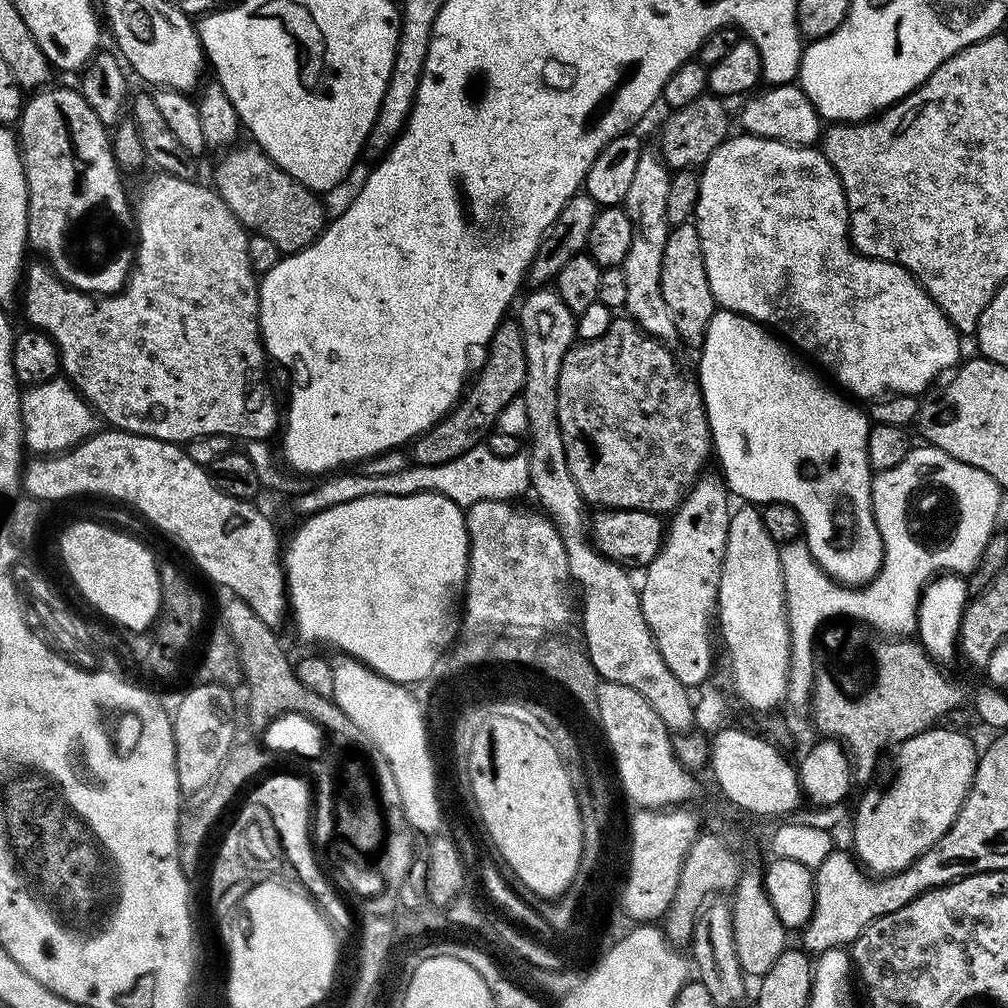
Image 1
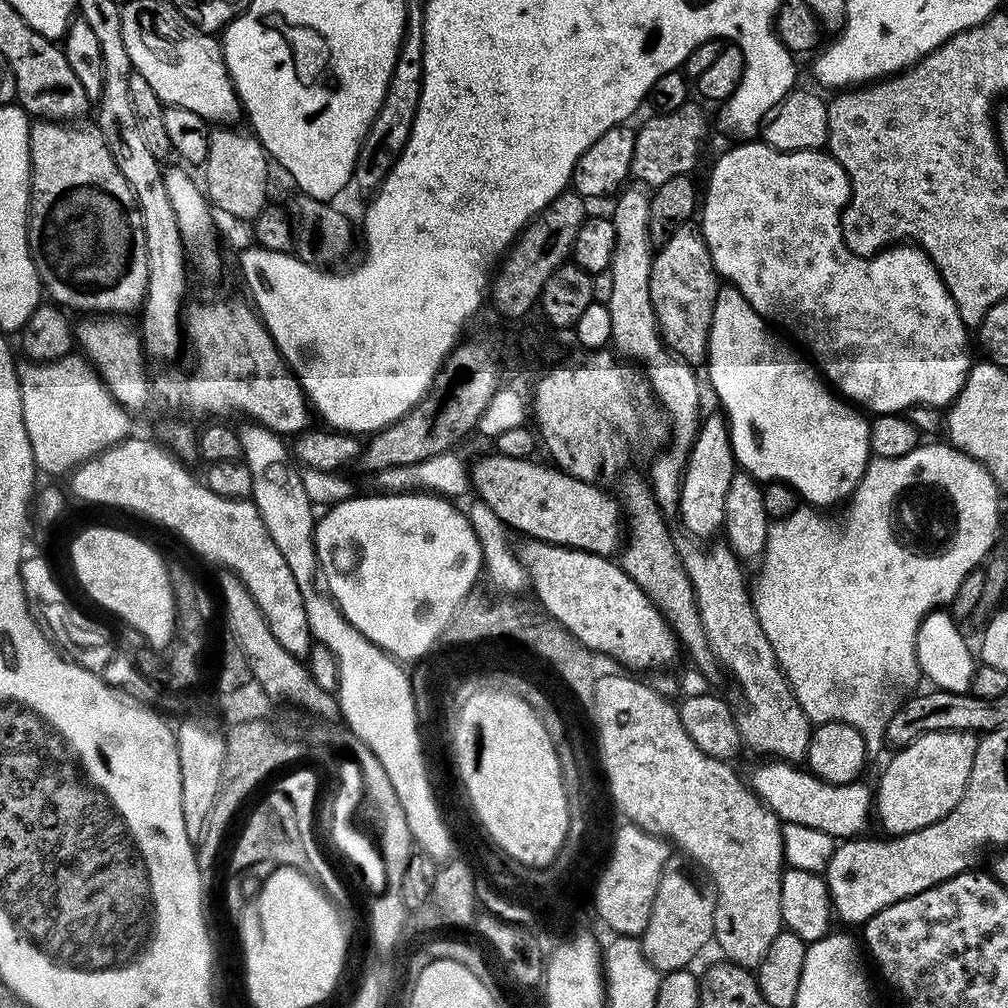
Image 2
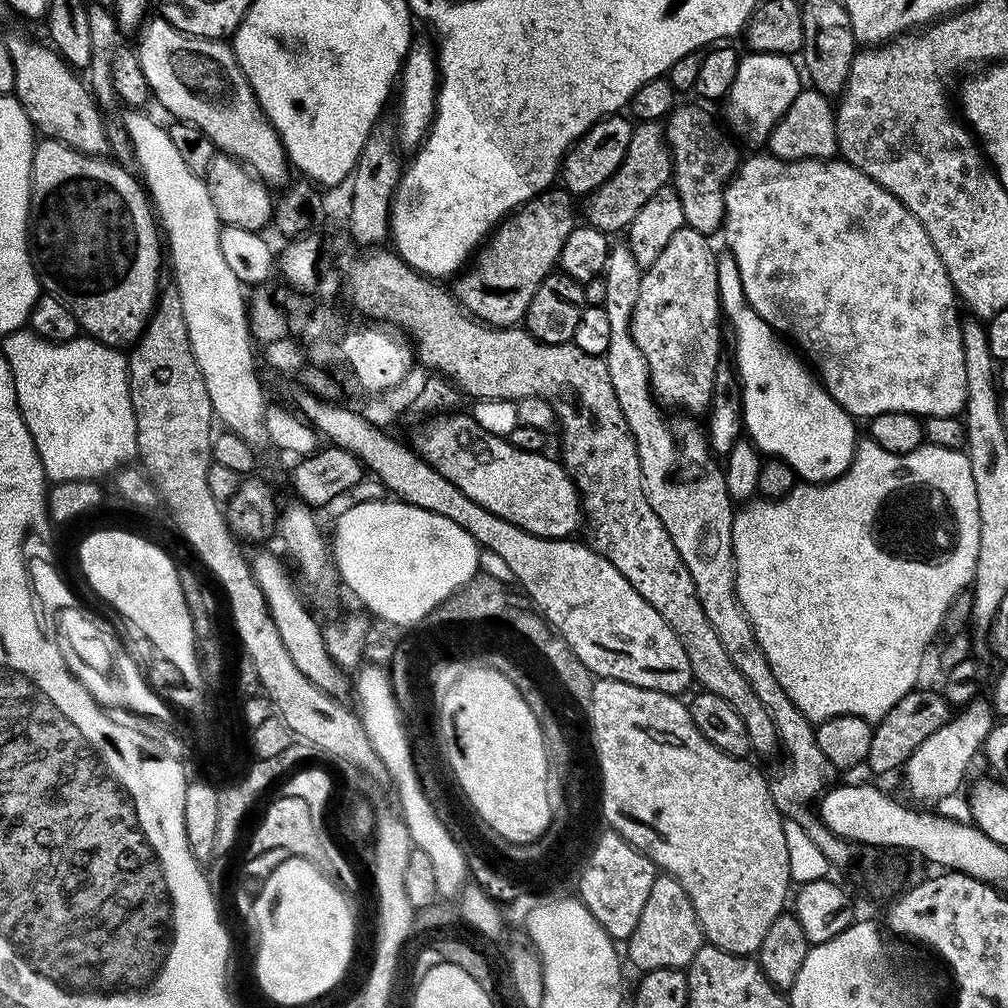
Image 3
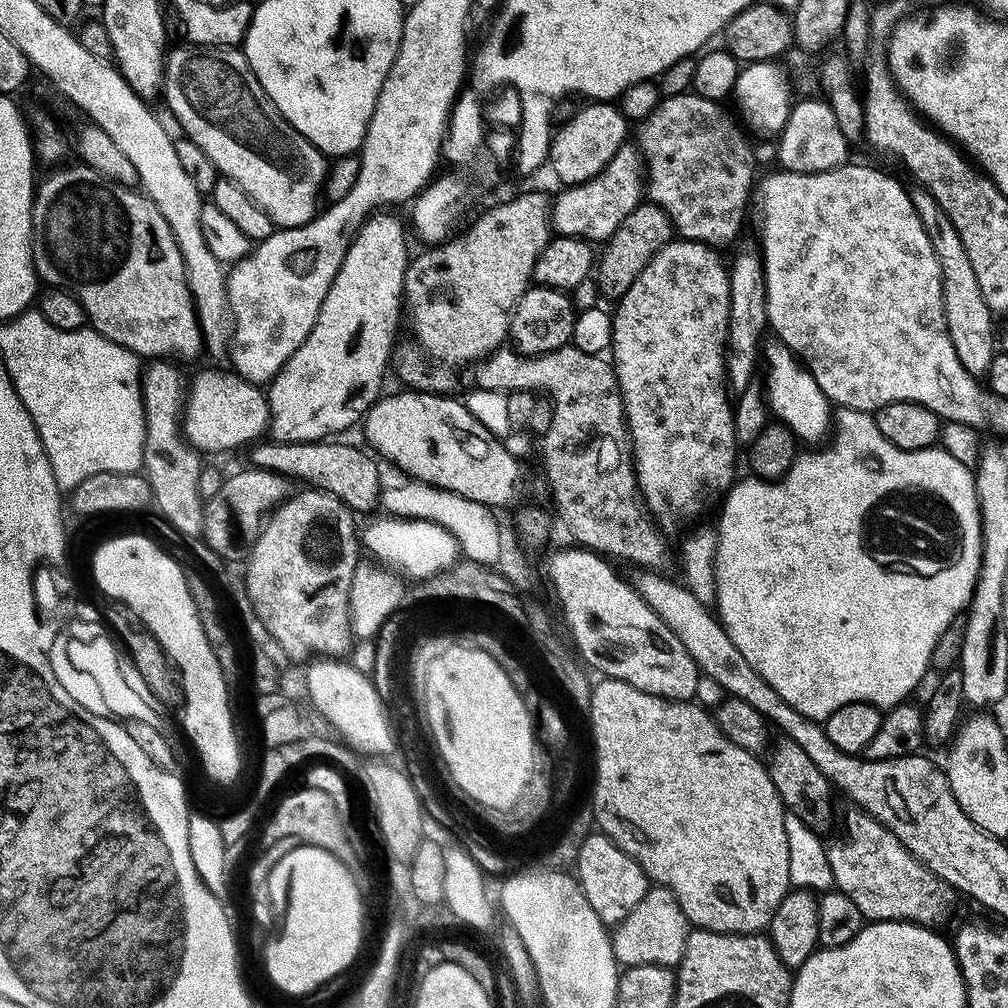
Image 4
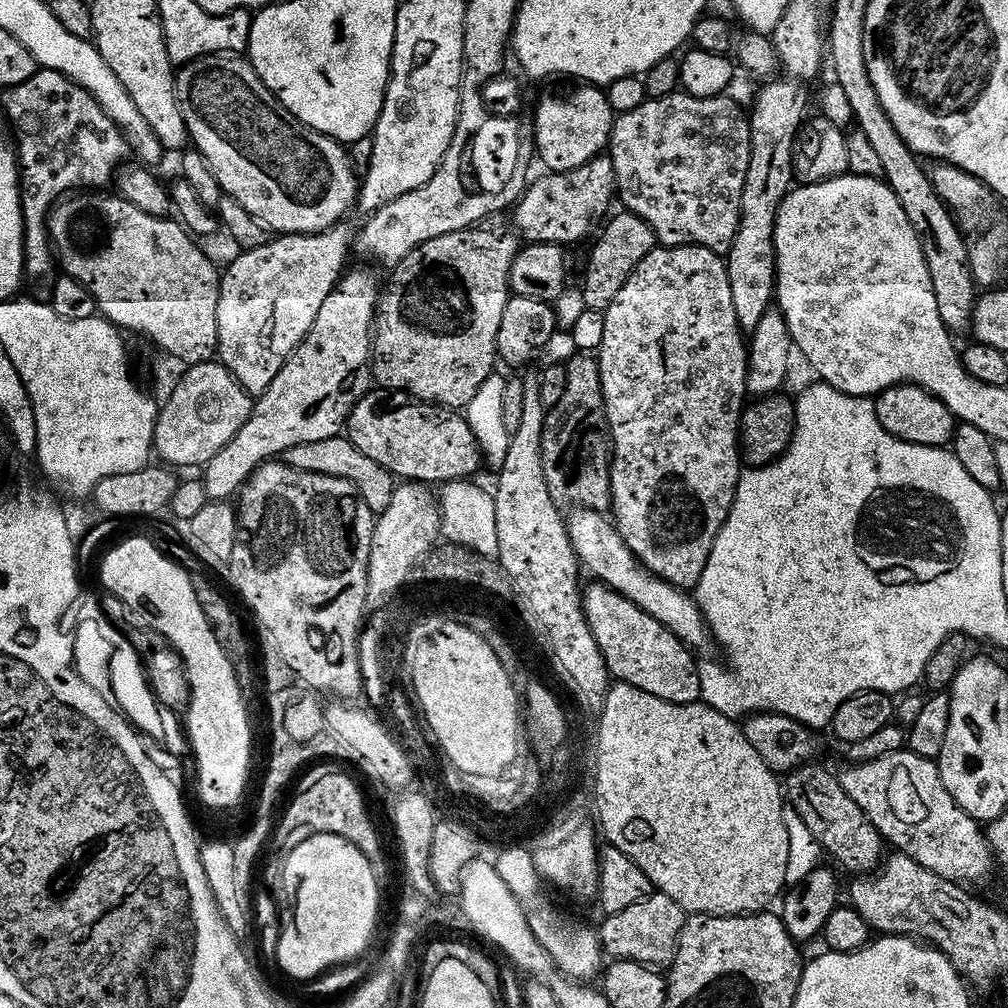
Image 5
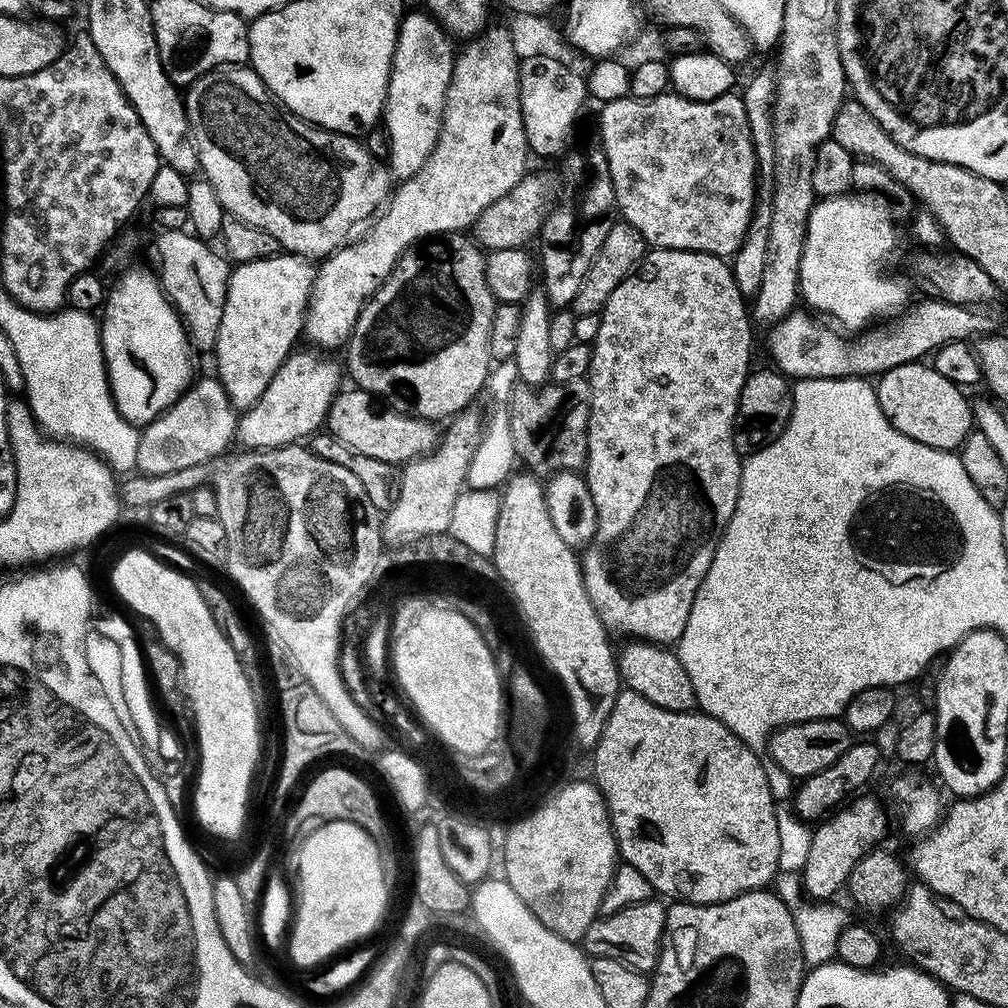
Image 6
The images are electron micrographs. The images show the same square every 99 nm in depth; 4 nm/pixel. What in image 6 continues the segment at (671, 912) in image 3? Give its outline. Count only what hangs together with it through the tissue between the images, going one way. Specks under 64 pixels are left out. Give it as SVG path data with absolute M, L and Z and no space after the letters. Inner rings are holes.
M653 898L626 906L626 910L618 910L618 914L600 916L590 926L590 930L586 930L582 941L583 951L589 957L614 958L614 962L622 962L645 974L651 973L660 957L660 943L664 937L668 913L668 908L659 902L659 899Z

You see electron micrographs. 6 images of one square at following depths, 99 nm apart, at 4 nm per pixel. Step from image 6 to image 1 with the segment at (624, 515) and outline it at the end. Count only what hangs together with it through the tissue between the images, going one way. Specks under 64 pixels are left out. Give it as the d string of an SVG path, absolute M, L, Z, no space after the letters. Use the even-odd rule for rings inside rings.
M695 223L677 224L669 231L666 250L662 254L662 298L666 298L666 306L670 306L670 314L674 314L677 337L688 344L703 345L708 323L718 311L718 305L706 278L706 262L702 258L702 242L698 238Z

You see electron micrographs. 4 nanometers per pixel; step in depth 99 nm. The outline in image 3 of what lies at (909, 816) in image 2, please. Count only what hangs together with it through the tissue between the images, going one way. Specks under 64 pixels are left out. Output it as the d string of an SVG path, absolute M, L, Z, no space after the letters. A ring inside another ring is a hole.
M977 698L970 704L963 705L952 719L942 726L942 730L934 730L902 769L902 777L908 783L908 790L916 800L944 800L952 796L960 788L972 759L984 747L984 741L992 733L994 713L987 699Z

